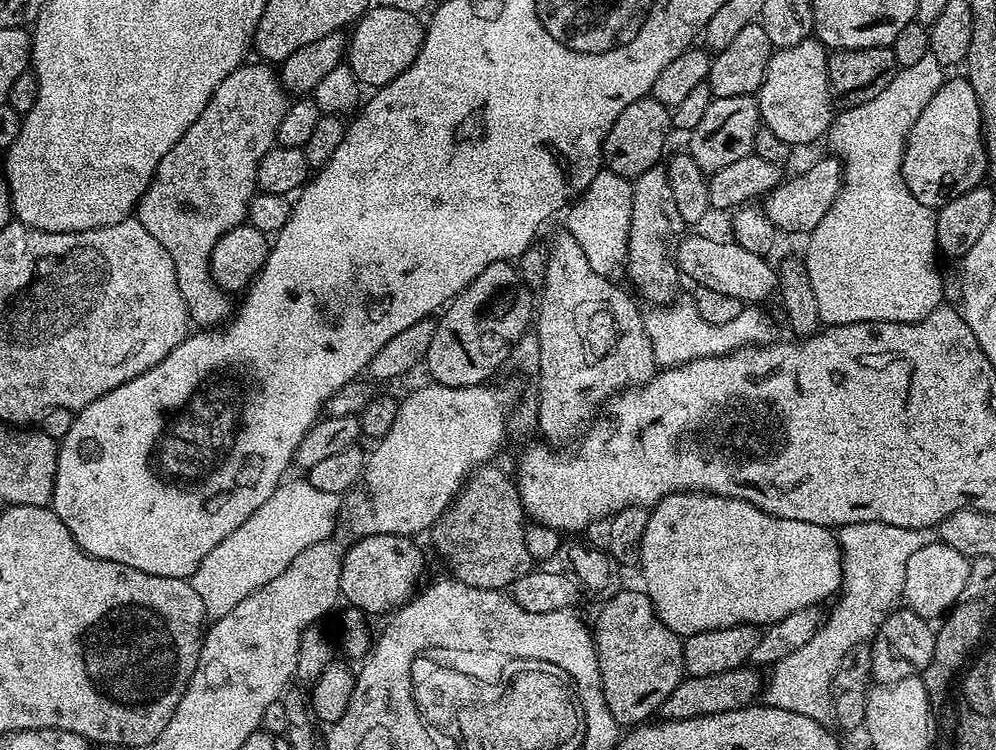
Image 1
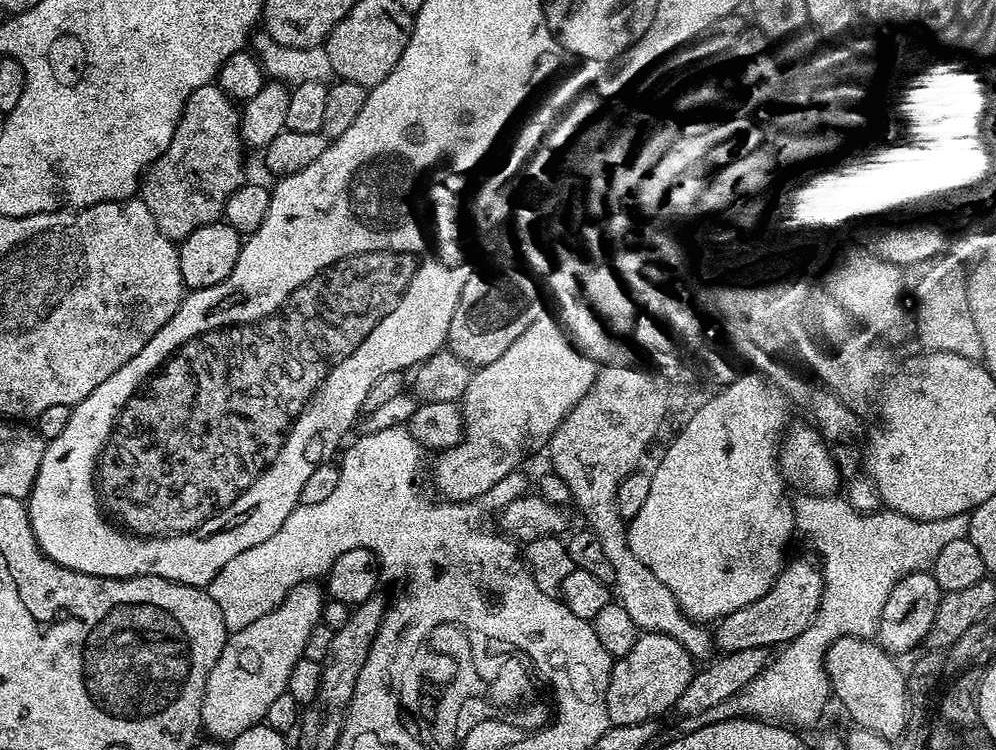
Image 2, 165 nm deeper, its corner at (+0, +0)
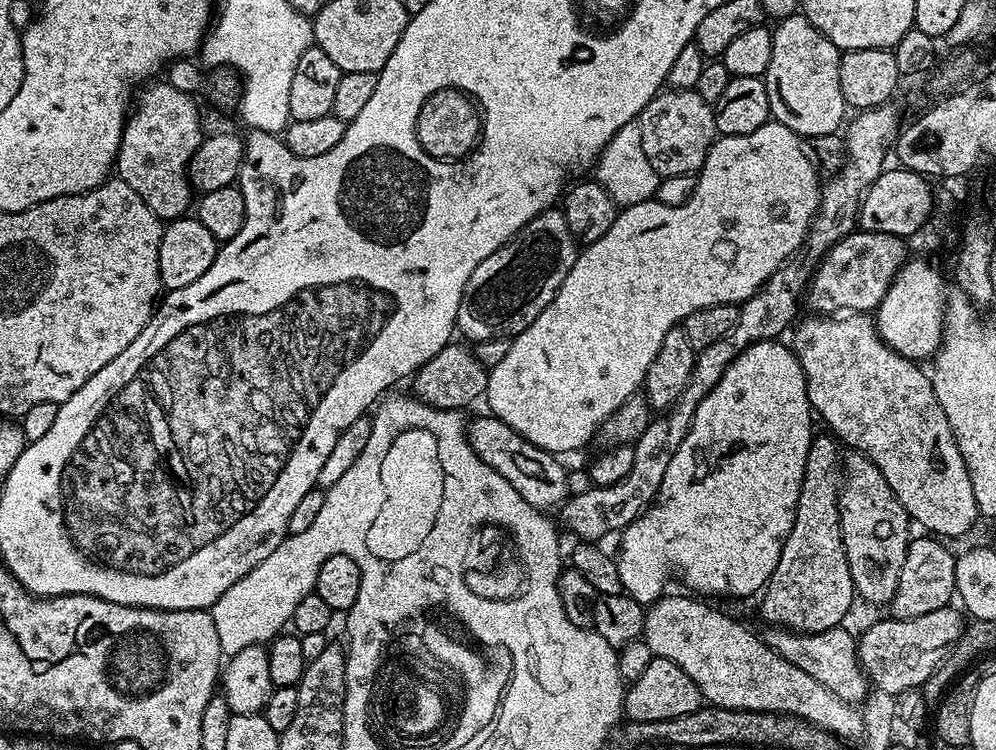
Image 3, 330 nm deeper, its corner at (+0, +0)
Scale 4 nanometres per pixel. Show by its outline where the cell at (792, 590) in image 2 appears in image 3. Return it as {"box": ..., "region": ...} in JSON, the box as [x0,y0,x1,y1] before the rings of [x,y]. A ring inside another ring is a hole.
{"box":[759,434,858,632],"region":[[[831,434],[813,435],[812,445],[806,454],[806,470],[802,478],[802,490],[798,494],[794,526],[790,526],[790,534],[778,558],[778,566],[774,566],[774,574],[768,579],[759,597],[760,616],[765,620],[765,625],[786,628],[790,632],[830,630],[841,627],[845,623],[844,619],[847,618],[848,611],[852,608],[852,603],[857,603],[858,595],[855,584],[851,580],[846,550],[843,549],[842,526],[839,525],[839,496],[843,481],[844,466],[840,441]]]}

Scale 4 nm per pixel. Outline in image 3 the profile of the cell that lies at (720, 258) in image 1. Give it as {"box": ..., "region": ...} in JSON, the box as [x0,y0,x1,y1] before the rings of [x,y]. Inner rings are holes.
{"box":[794,314,980,538],"region":[[[816,314],[812,320],[801,319],[795,325],[796,344],[794,343],[794,351],[798,362],[804,371],[804,377],[808,383],[808,400],[812,404],[812,411],[817,417],[820,416],[829,424],[831,435],[840,441],[841,445],[847,446],[851,451],[858,452],[869,459],[874,466],[878,466],[882,475],[886,478],[886,482],[890,484],[890,488],[897,496],[898,502],[905,508],[909,521],[921,524],[925,533],[931,534],[936,538],[945,538],[944,536],[964,536],[972,527],[975,526],[976,520],[980,516],[977,502],[974,498],[974,489],[971,486],[970,474],[967,472],[966,462],[963,461],[962,453],[958,450],[958,442],[955,441],[954,434],[951,433],[950,423],[946,420],[946,413],[942,410],[942,405],[938,402],[938,397],[934,392],[932,385],[932,377],[927,371],[924,372],[919,363],[907,360],[895,352],[890,346],[886,346],[886,342],[880,337],[873,317],[868,314],[848,314],[843,318],[833,318],[828,314]]]}

